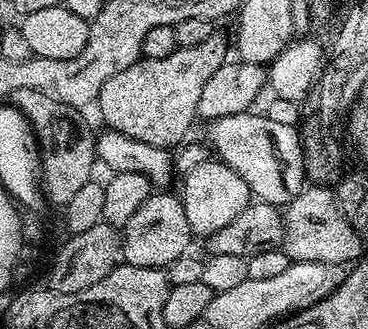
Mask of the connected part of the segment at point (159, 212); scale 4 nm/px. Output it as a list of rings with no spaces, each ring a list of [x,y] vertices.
[[[155,190],[146,202],[129,218],[129,222],[124,224],[121,229],[122,235],[122,259],[133,266],[149,266],[150,268],[161,268],[166,270],[174,259],[188,255],[187,248],[193,243],[189,218],[185,218],[185,206],[178,195],[174,196],[171,190]]]

